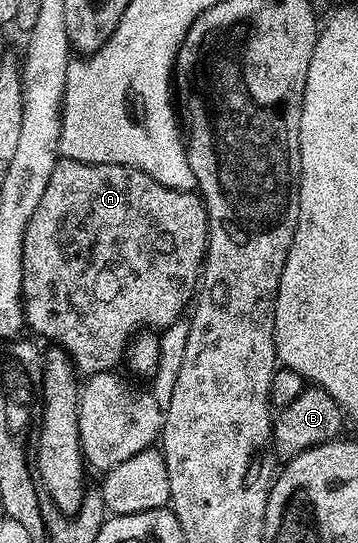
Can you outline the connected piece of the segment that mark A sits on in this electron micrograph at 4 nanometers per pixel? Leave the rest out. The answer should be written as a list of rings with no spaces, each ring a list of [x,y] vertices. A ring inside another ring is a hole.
[[[65,158],[59,159],[52,170],[52,176],[48,178],[48,186],[44,186],[44,194],[40,197],[40,204],[36,206],[36,210],[32,214],[32,218],[26,227],[24,234],[24,242],[22,243],[22,315],[24,317],[24,324],[27,329],[31,328],[38,336],[43,336],[44,339],[50,340],[51,345],[61,346],[62,349],[70,356],[70,361],[74,363],[75,369],[83,377],[100,374],[101,372],[108,372],[117,369],[117,364],[123,363],[126,355],[126,349],[131,340],[143,330],[161,330],[167,328],[172,322],[183,319],[182,312],[191,307],[192,301],[196,296],[196,289],[200,284],[200,277],[202,275],[202,266],[206,259],[206,241],[208,239],[208,225],[206,222],[206,205],[201,195],[194,192],[181,192],[180,190],[172,190],[168,186],[160,186],[160,182],[156,182],[156,178],[148,178],[148,174],[144,174],[140,170],[136,170],[132,166],[120,166],[119,164],[89,164],[88,162],[76,162],[75,160],[68,160]]]

